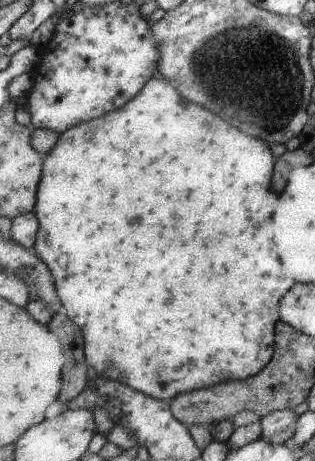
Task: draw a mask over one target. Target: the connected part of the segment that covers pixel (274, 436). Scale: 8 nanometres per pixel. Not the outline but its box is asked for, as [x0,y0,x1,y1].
[262,409,299,445]

